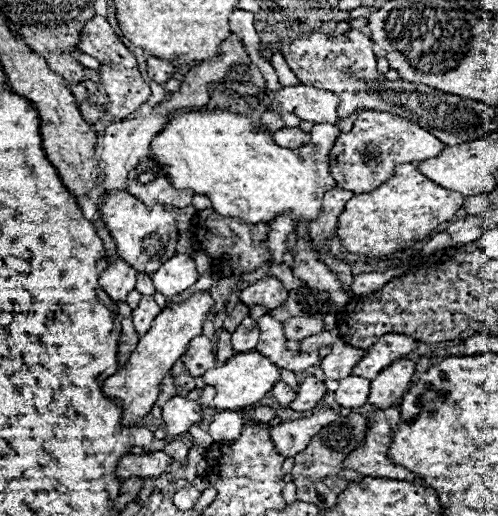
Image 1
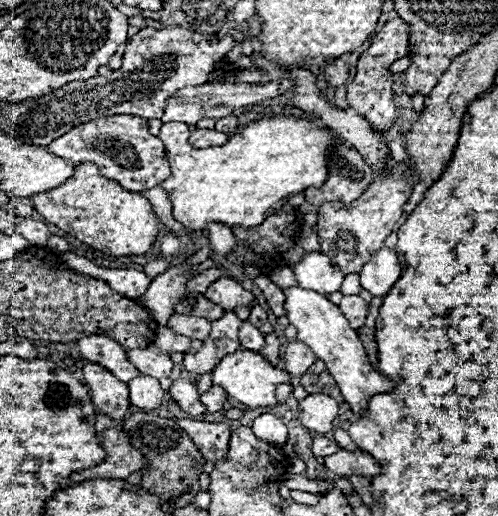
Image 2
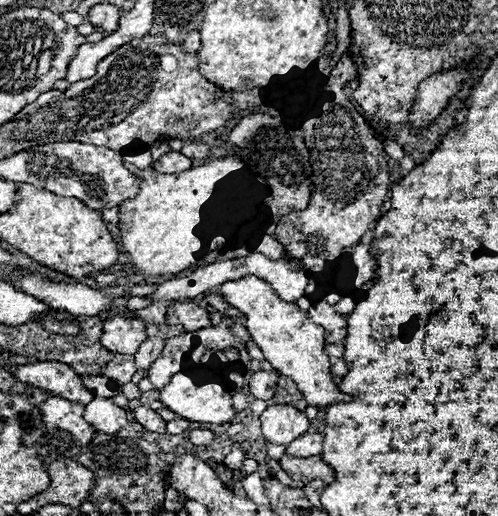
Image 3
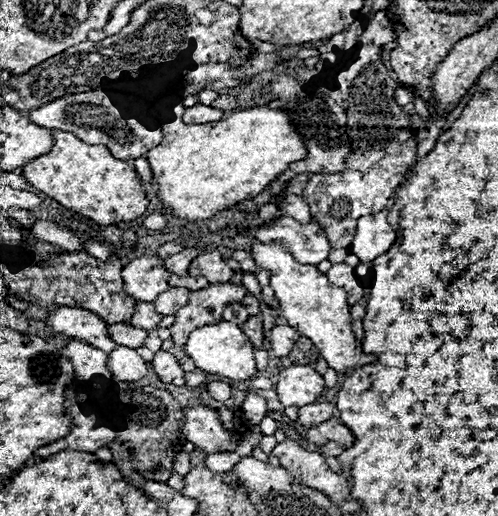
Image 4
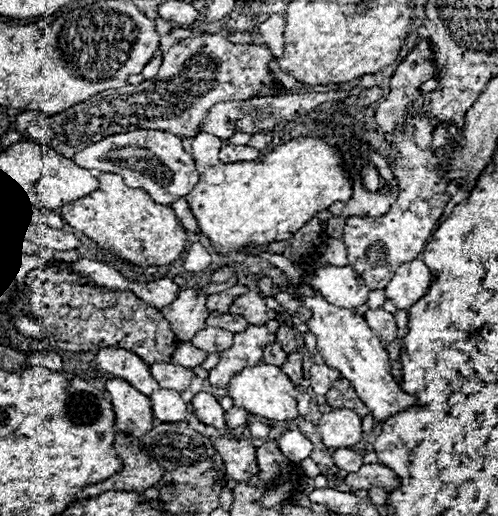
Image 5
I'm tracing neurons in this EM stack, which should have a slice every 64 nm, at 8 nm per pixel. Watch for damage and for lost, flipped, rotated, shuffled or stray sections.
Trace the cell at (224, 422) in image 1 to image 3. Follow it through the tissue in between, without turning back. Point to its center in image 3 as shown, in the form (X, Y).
(237, 456)

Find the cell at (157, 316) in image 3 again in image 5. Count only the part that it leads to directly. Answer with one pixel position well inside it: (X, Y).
(222, 301)

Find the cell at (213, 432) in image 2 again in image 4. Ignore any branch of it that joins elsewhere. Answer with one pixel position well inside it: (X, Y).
(202, 426)

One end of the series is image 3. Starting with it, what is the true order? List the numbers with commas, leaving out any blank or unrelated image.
3, 4, 5, 2, 1

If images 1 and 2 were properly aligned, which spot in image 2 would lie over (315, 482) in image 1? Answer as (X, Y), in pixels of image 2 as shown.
(182, 482)

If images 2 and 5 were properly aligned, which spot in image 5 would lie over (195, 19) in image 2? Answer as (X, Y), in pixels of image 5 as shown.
(229, 33)

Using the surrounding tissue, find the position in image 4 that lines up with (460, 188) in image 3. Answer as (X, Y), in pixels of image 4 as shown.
(488, 156)

